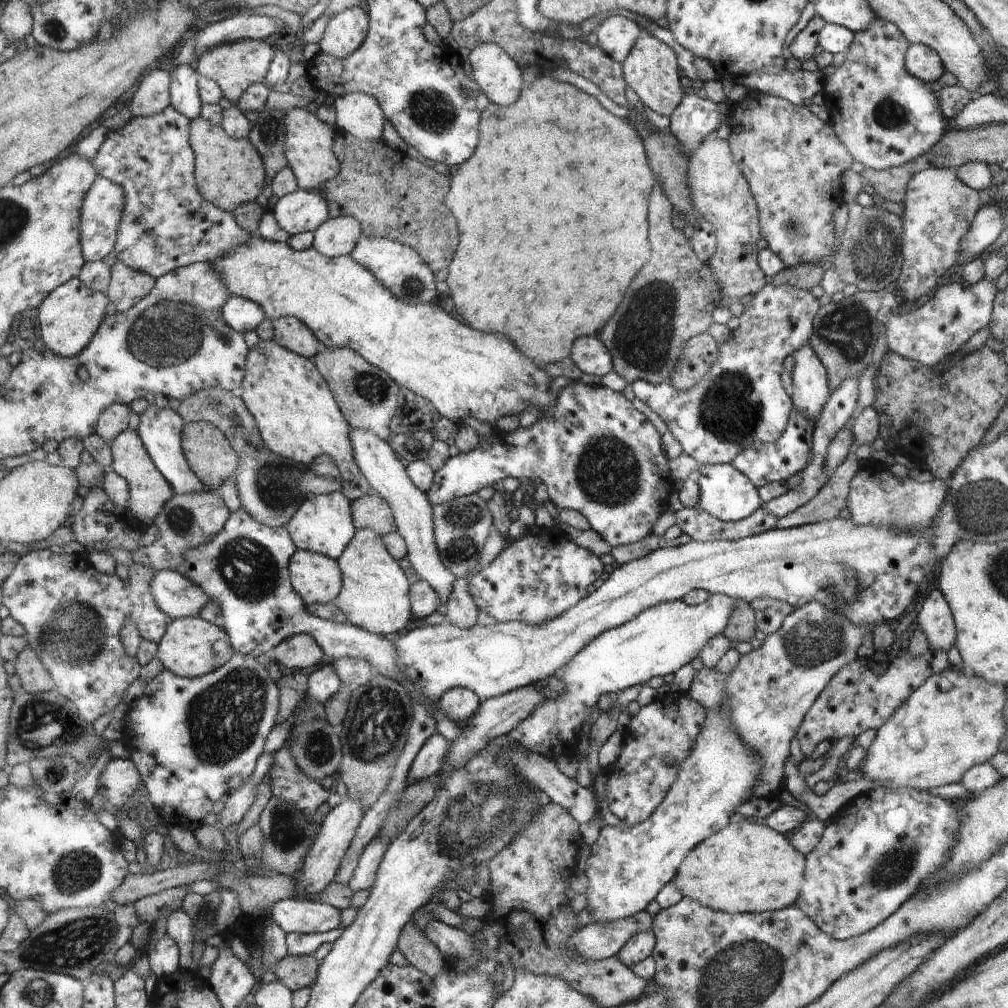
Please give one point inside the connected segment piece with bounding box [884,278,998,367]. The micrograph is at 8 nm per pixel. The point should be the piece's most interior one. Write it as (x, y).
(935, 330)

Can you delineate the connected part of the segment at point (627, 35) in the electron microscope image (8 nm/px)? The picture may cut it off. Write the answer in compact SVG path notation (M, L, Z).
M609 16L596 28L599 47L619 63L624 62L639 38L638 24L624 16Z

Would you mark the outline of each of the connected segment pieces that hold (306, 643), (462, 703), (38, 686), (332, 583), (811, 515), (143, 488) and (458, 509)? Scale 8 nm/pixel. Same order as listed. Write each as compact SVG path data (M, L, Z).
M309 634L292 635L282 640L272 649L271 655L277 662L288 666L288 668L312 668L320 664L324 652L322 647Z
M454 687L439 698L441 711L456 724L465 724L480 706L478 695L470 689Z
M30 646L16 661L16 673L22 680L24 690L29 693L45 693L58 688L51 670Z
M296 549L288 565L292 586L302 596L306 606L312 603L332 603L342 586L337 560L322 553Z
M853 438L846 460L828 477L820 492L796 511L783 516L778 520L776 527L798 528L838 517L842 508L847 507L850 481L859 469L858 460L855 457L856 447L858 446Z
M132 428L125 430L112 442L112 445L115 454L113 468L130 482L132 495L130 509L133 518L144 527L155 524L166 503L175 495L173 485L154 462L138 430L132 430Z
M478 493L454 497L450 502L433 505L433 525L438 556L455 578L468 578L478 568L482 549L493 524L486 501Z

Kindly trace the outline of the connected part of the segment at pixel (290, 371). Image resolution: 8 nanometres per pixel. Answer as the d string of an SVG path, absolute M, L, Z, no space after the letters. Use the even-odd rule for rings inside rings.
M273 338L267 341L260 340L254 347L249 348L246 378L240 394L246 401L246 408L253 413L266 447L285 459L298 461L304 467L309 466L321 454L328 454L340 470L341 491L345 496L352 502L366 495L371 486L368 486L366 477L353 457L352 428L339 409L328 383L311 359L292 352Z

